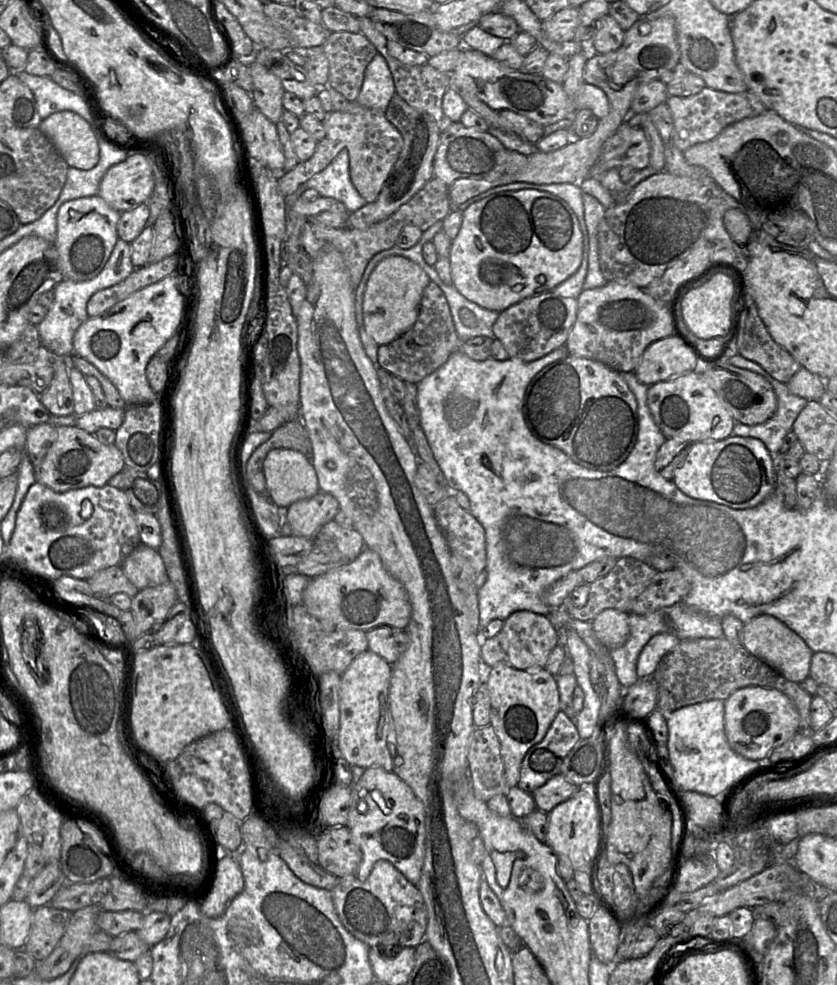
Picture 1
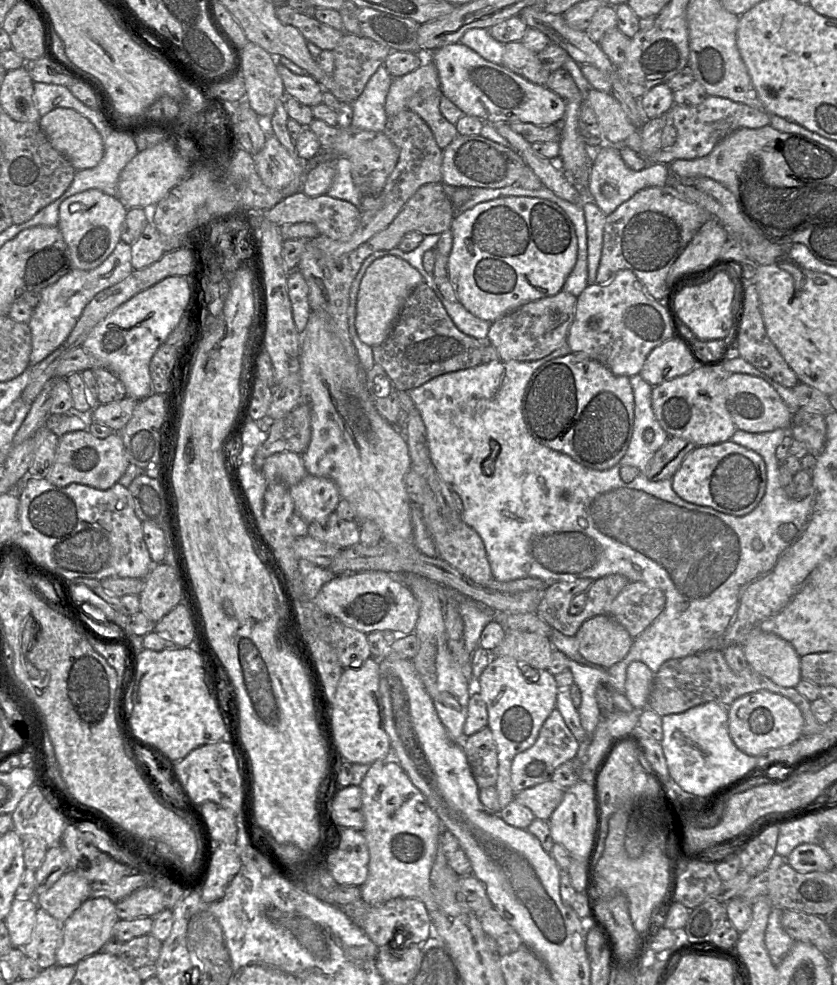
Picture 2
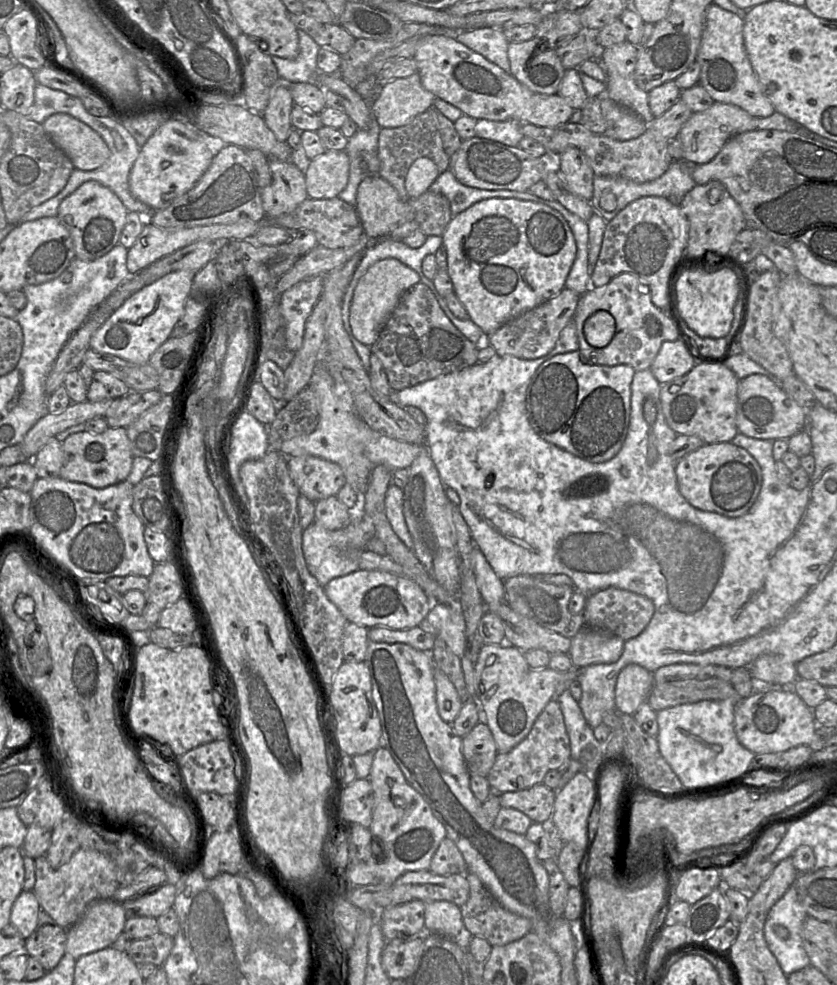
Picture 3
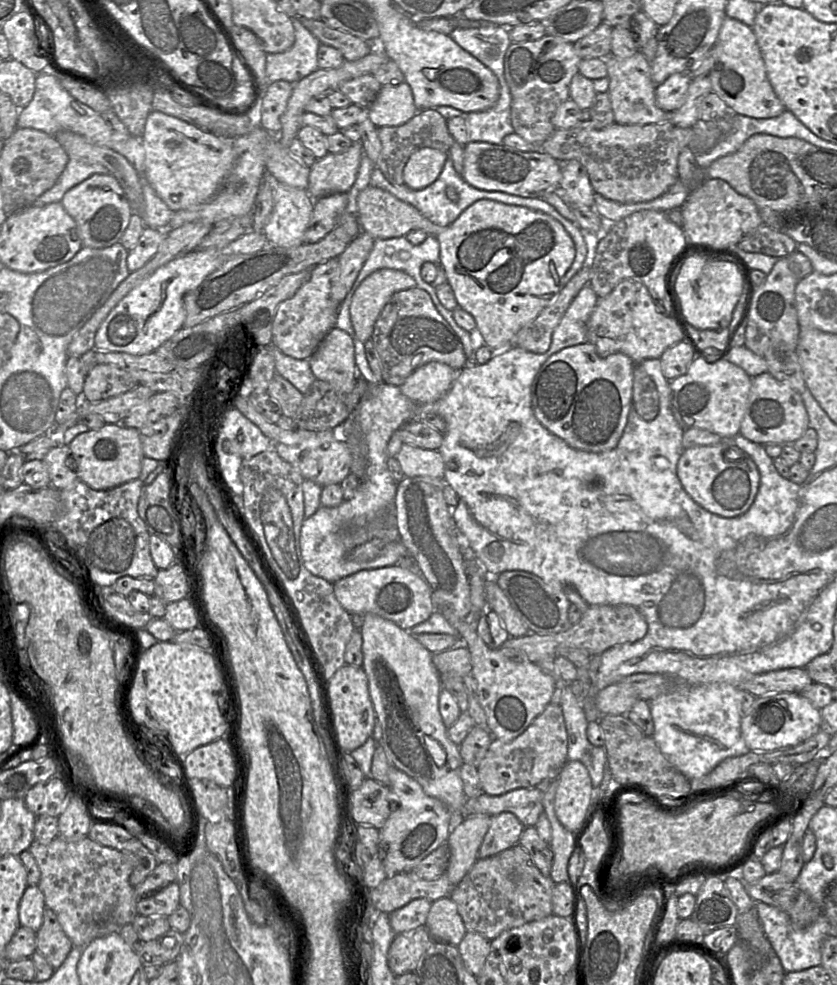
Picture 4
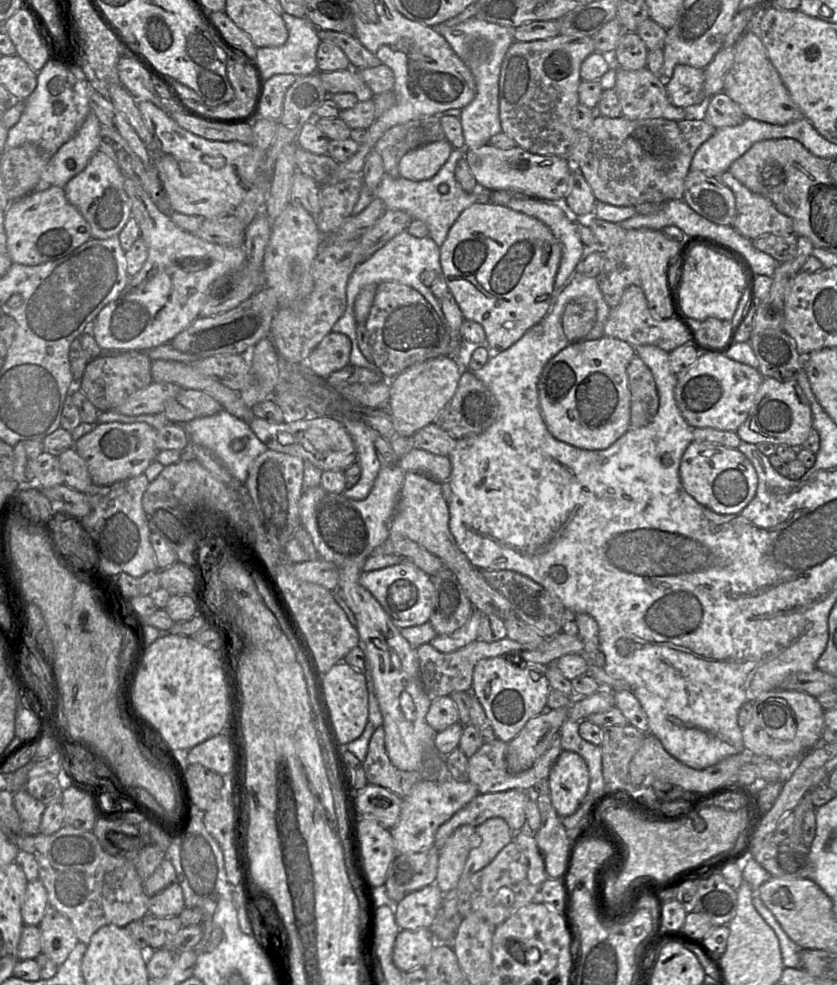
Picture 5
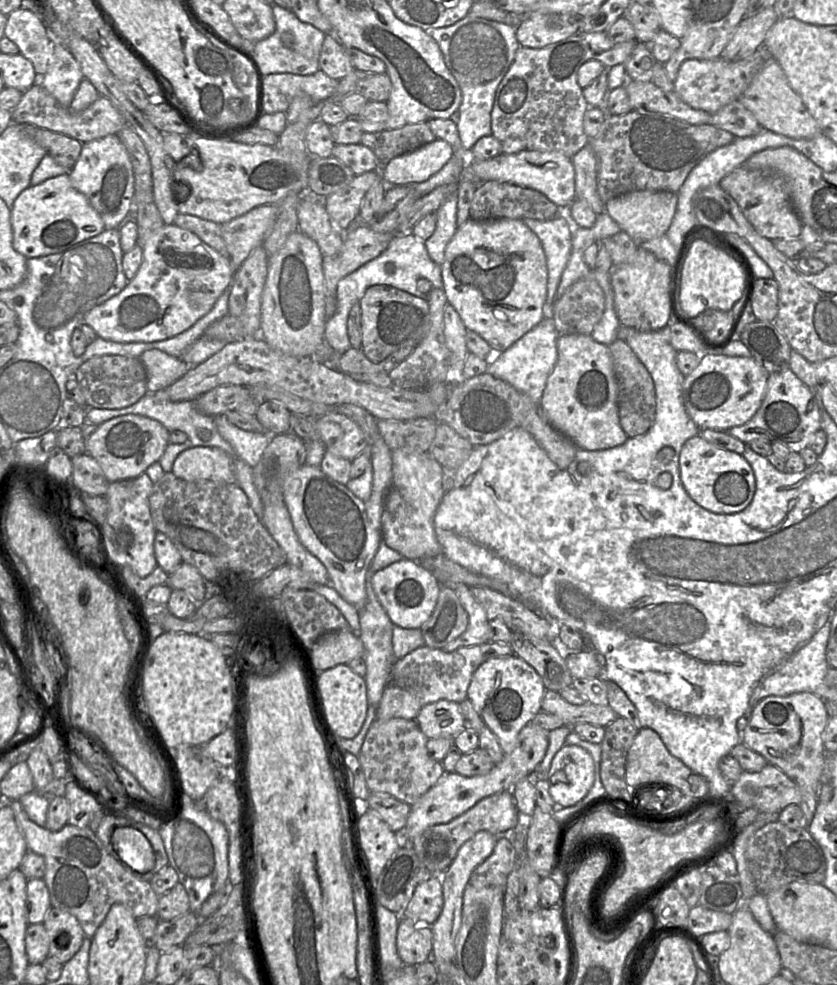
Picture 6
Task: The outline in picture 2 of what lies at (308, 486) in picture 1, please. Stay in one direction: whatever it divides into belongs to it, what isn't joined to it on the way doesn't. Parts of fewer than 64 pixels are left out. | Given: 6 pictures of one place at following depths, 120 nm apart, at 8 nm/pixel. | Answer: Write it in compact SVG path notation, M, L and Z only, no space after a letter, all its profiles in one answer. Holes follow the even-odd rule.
M279 452L265 459L262 474L269 483L283 483L293 486L308 473L301 455L295 452Z

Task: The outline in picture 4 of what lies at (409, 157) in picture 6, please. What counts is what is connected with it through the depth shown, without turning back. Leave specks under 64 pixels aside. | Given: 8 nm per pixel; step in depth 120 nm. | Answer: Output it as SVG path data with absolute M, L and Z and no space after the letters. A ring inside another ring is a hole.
M432 148L414 152L404 170L404 184L413 190L421 190L434 183L441 174L449 154Z

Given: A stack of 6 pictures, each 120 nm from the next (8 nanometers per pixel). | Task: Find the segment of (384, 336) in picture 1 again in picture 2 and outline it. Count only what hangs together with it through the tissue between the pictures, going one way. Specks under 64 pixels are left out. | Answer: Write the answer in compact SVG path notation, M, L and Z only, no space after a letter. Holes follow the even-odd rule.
M397 256L375 260L366 270L358 291L355 326L360 340L371 347L381 344L390 334L408 295L422 282L420 272Z

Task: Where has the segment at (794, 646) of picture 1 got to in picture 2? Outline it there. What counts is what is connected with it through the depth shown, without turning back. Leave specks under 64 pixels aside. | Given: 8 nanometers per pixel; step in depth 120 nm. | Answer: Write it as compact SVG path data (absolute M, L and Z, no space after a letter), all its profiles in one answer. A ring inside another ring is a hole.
M752 631L743 643L749 666L782 687L796 687L801 680L800 656L783 638Z

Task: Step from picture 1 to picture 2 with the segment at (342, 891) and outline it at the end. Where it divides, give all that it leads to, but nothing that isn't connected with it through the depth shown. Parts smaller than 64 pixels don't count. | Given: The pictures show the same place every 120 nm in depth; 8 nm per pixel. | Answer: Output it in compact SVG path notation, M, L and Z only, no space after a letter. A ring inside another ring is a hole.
M395 898L379 906L369 906L360 899L341 908L377 947L388 947L405 942L405 945L397 949L407 948L415 944L423 944L434 934L433 923L426 906L422 901L414 898Z

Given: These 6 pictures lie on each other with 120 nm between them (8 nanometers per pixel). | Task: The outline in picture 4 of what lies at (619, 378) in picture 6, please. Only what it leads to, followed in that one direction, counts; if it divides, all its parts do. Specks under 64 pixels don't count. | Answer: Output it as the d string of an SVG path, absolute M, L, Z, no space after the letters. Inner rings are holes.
M640 364L633 372L632 408L645 421L651 421L659 412L659 394L652 378Z

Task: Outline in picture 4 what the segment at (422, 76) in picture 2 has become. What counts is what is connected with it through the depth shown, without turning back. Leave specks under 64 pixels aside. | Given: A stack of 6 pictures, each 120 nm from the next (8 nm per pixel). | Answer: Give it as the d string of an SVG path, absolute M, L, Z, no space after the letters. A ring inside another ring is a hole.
M405 81L383 86L368 108L368 117L377 127L400 126L417 113L412 89Z

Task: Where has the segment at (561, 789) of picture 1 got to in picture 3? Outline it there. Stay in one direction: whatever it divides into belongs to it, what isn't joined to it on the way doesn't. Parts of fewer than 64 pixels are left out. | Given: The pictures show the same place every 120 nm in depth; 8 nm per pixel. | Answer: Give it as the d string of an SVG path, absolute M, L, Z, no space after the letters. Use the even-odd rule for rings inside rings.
M543 783L528 789L499 794L501 807L519 810L532 822L551 821L556 793Z

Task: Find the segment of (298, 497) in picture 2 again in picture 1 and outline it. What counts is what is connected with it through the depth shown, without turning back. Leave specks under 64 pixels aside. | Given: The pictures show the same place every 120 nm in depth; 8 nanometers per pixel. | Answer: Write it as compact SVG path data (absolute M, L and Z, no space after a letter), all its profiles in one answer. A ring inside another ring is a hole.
M320 490L313 497L296 501L283 510L283 519L290 525L294 536L313 539L323 525L334 519L339 509L337 499L333 495Z

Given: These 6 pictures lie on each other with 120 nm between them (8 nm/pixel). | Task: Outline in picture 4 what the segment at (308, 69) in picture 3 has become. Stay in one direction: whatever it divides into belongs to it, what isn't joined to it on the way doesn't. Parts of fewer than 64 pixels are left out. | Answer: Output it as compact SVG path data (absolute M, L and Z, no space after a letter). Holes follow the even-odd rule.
M298 17L291 18L295 42L286 51L266 55L268 83L284 80L296 84L318 69L317 53L321 42L310 33Z

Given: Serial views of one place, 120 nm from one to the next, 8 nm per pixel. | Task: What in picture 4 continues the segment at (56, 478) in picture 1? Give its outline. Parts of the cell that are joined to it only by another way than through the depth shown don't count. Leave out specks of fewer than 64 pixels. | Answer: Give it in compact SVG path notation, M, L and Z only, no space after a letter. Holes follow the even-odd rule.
M105 424L98 430L89 430L88 432L77 435L69 444L71 455L66 459L66 465L72 469L78 479L86 483L94 490L109 490L129 481L138 479L142 469L144 456L139 430L127 428L122 424Z

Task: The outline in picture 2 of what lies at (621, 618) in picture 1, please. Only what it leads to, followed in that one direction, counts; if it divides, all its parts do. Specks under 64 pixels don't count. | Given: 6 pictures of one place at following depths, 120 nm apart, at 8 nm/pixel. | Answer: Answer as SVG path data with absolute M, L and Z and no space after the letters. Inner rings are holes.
M609 615L586 620L574 636L580 654L589 662L610 667L628 654L633 638Z

